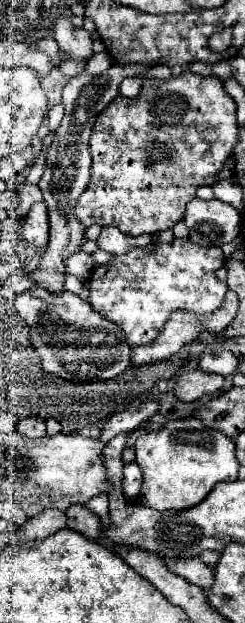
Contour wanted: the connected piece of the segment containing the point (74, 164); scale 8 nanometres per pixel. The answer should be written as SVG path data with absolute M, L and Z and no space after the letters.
M111 66L107 72L89 78L89 76L77 76L67 82L63 88L63 106L65 116L61 126L55 130L53 140L47 148L43 148L43 156L47 162L47 170L39 180L39 188L43 194L43 200L49 210L49 244L47 250L39 262L39 266L33 270L33 280L51 292L63 290L63 274L65 266L63 260L79 250L79 244L85 240L85 228L77 222L73 208L81 192L89 184L89 170L91 170L91 154L89 154L89 136L93 130L93 122L97 120L99 112L105 110L113 102L113 98L119 94L119 84L127 76L141 76L145 74L145 68L139 66Z

